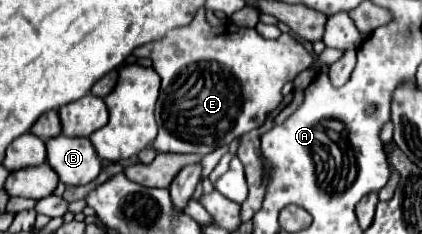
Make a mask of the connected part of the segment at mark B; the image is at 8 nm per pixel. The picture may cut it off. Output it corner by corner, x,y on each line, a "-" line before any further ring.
58,135
46,141
48,163
66,185
86,185
94,181
102,163
86,137

